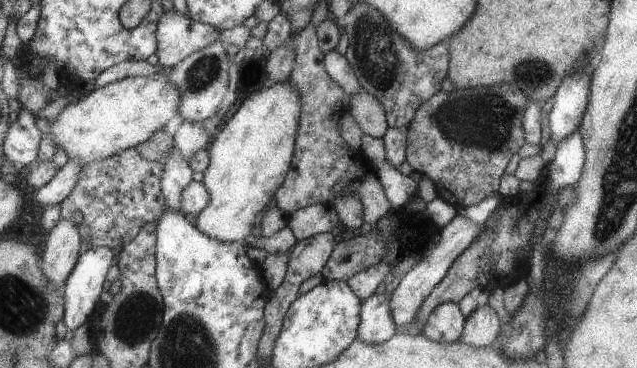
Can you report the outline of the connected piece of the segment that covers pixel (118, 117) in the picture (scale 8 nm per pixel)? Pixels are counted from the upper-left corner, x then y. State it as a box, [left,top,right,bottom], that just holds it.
[49,74,181,164]

